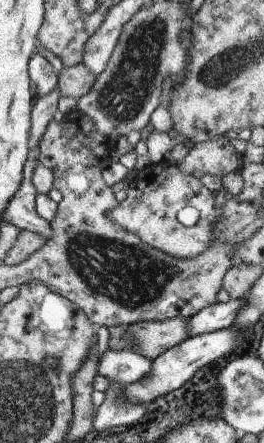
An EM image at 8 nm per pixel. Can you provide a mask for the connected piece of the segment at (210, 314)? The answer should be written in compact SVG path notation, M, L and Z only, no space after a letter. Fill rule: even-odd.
M238 298L237 300L229 299L225 303L216 302L190 316L187 319L187 332L189 332L187 338L229 327L237 316L237 310L243 308L242 300Z

